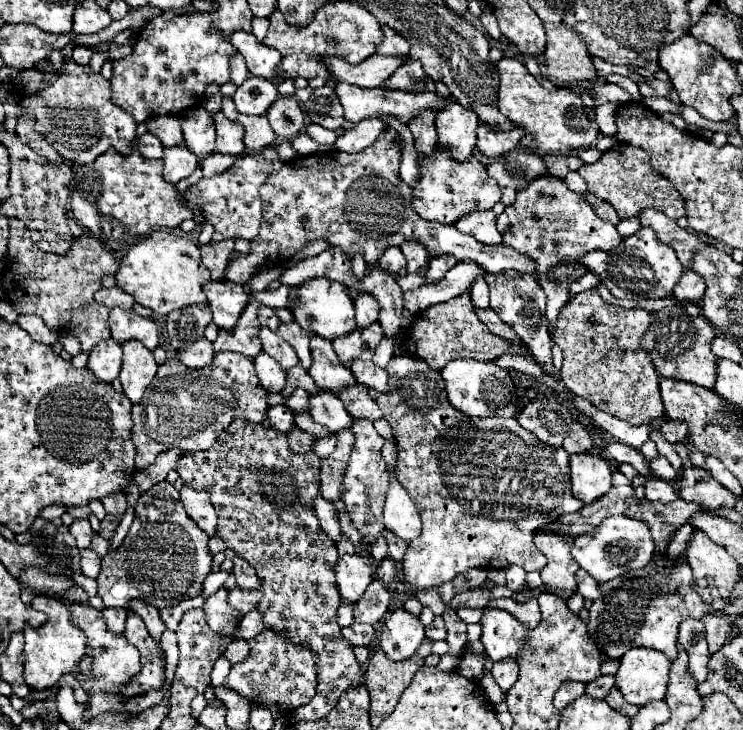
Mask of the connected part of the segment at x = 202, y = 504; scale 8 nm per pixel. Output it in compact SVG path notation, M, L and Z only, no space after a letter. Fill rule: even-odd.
M183 485L181 489L181 503L187 511L187 515L211 537L215 535L215 525L217 525L217 513L211 505L211 499L205 493L199 493L191 489L189 485Z

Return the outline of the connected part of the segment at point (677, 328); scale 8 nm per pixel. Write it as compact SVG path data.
M675 305L653 313L651 329L643 337L643 347L649 351L659 375L689 381L705 389L713 389L717 357L711 353L711 341L715 337L717 337L715 327L703 315L691 317L683 307Z

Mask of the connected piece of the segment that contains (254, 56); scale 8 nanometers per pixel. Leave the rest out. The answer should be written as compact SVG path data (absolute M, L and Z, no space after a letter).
M235 31L231 33L231 45L245 57L247 69L255 77L263 79L275 79L275 65L279 65L281 55L279 51L261 45L253 33L247 31Z

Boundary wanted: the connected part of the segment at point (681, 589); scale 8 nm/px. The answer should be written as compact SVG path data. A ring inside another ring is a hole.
M677 563L671 575L625 579L617 589L591 605L587 629L597 647L609 659L621 659L631 647L651 647L673 661L677 657L677 629L681 621L687 617L701 619L707 611L709 605L705 605L693 591L691 567L687 563Z

